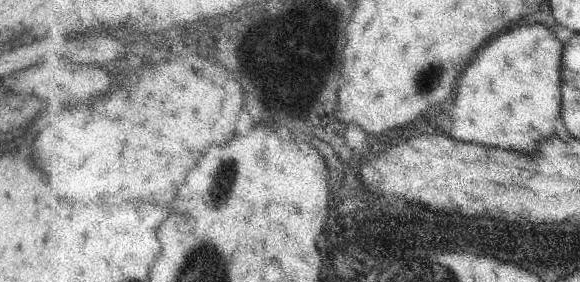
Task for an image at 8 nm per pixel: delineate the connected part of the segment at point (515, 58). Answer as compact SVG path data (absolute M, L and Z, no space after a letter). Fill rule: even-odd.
M528 24L512 28L492 40L490 46L480 52L480 58L468 68L466 78L462 82L462 92L456 104L456 122L452 134L460 140L468 142L486 142L496 148L512 148L524 150L532 148L534 140L544 140L554 132L554 124L560 118L562 100L560 100L560 84L562 84L562 56L564 45L556 33L546 24Z

